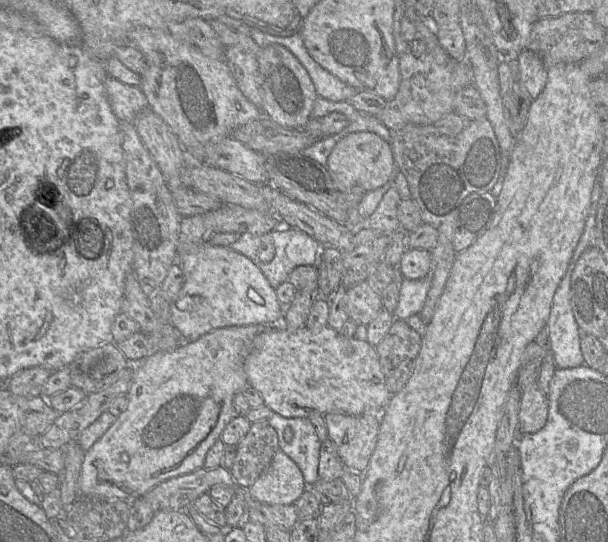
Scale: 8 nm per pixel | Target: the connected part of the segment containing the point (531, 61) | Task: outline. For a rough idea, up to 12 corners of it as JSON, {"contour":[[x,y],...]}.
{"contour":[[532,50],[517,56],[521,82],[535,100],[544,90],[548,68]]}

